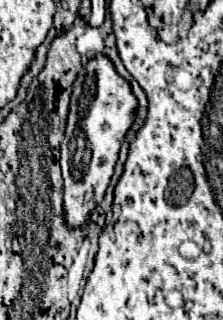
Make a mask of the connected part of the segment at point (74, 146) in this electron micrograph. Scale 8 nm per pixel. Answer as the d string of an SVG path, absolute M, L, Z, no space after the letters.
M101 55L83 67L75 81L65 139L61 143L61 169L65 179L65 219L71 227L87 223L89 213L103 201L125 133L131 129L137 99L129 83L117 75L113 63Z

